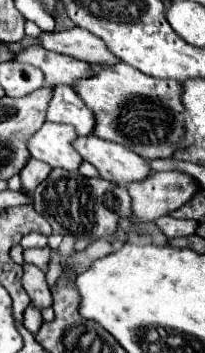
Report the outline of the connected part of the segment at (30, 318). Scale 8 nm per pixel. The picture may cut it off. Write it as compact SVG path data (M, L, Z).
M29 305L27 307L27 311L25 311L25 319L23 319L23 325L27 327L27 331L31 331L33 335L39 331L39 327L41 327L41 323L43 323L43 319L41 319L41 313L33 307L33 305Z

